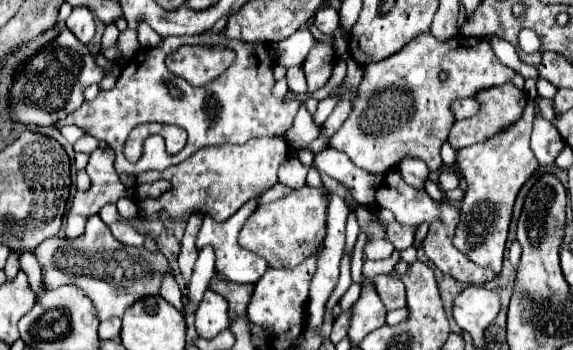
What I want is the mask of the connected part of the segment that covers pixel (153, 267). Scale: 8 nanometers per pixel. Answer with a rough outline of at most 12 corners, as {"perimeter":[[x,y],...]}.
{"perimeter":[[98,215],[32,255],[46,289],[76,285],[100,321],[158,295],[162,253],[116,241]]}

